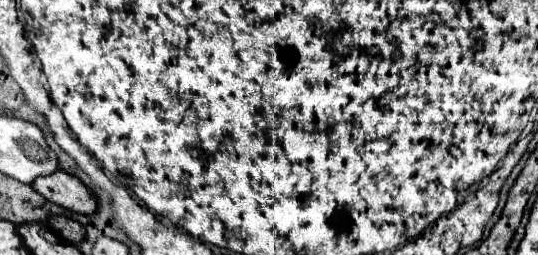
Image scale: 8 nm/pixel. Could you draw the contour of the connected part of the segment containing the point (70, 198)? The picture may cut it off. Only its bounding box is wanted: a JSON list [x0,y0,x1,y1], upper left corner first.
[31,172,97,216]

